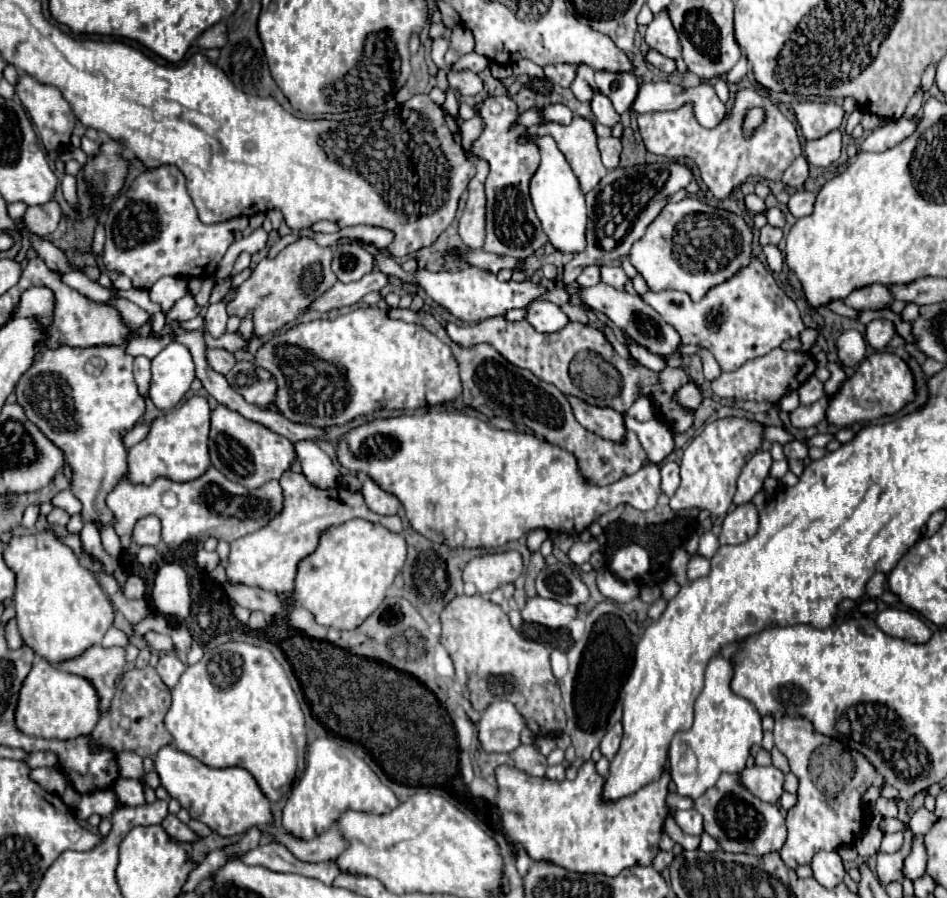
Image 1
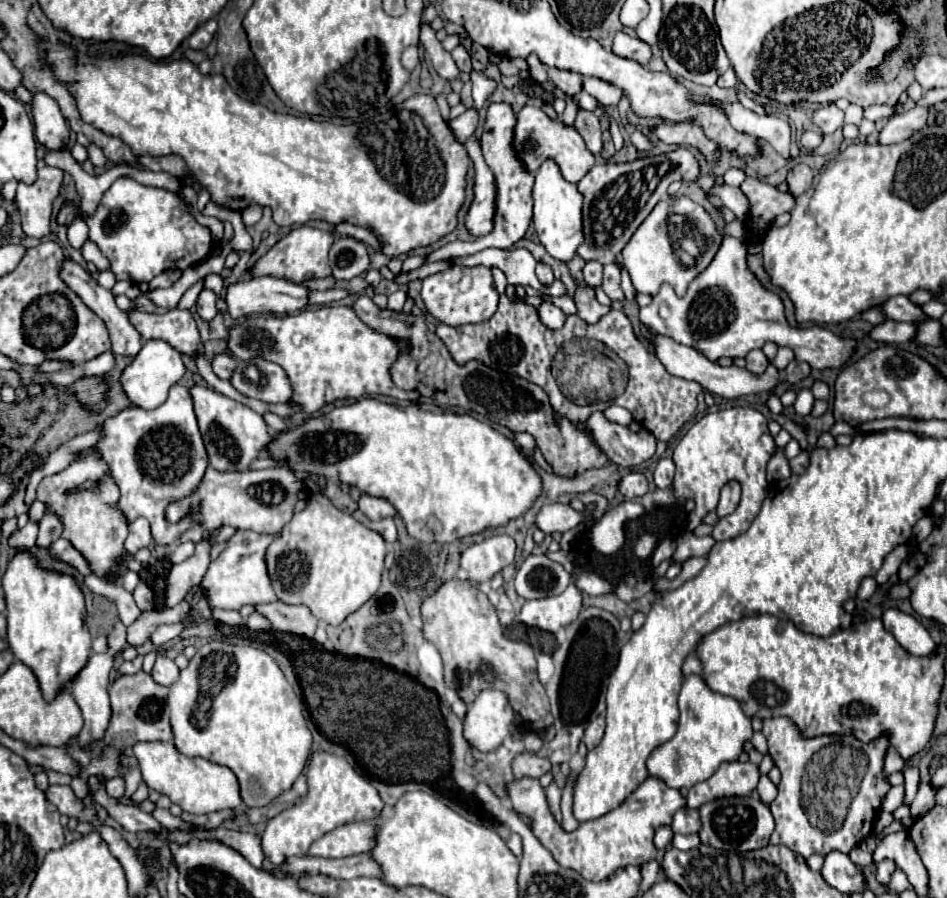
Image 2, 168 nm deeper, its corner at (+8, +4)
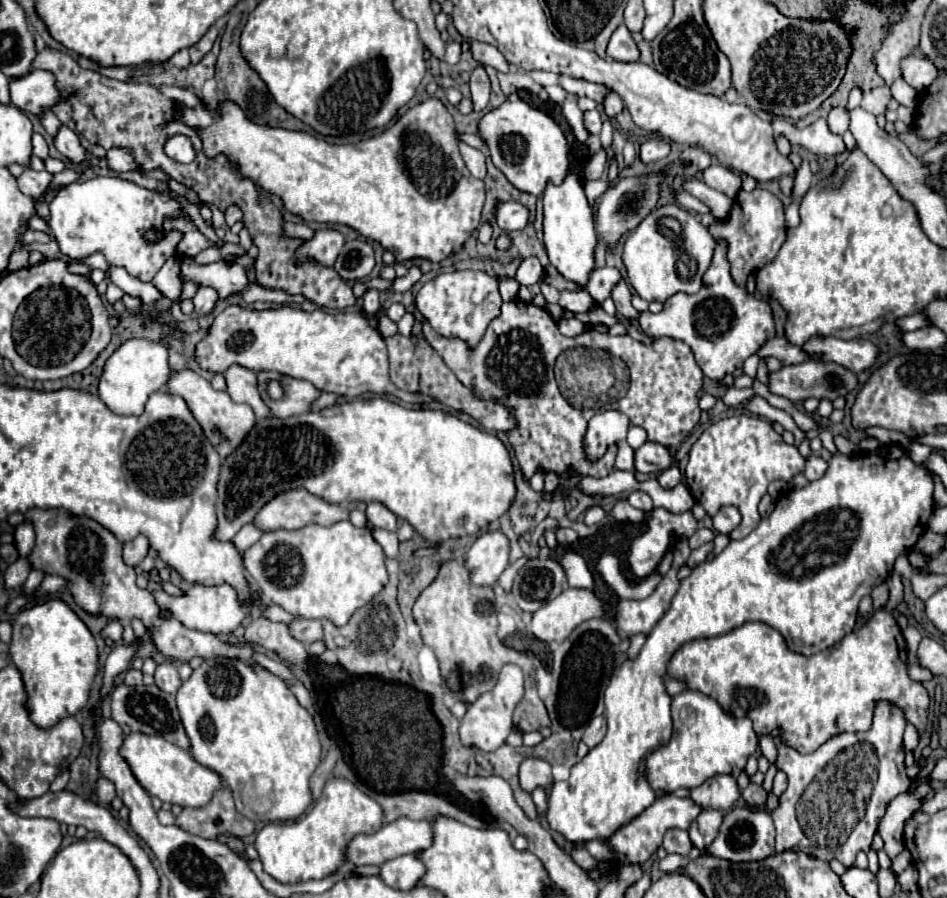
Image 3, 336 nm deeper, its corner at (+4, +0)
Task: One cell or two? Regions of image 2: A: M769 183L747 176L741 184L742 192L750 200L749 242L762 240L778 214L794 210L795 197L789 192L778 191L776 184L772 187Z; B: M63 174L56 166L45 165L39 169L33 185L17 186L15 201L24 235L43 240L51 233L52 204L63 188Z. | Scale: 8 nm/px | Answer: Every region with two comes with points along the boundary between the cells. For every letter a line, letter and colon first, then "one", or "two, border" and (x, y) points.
A: one
B: one

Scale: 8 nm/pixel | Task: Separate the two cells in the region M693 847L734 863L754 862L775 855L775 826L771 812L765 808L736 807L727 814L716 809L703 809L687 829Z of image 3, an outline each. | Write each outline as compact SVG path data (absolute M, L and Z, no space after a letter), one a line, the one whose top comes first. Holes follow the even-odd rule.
M744 806L724 813L718 836L711 842L706 853L734 863L760 861L775 855L775 826L771 812L765 808Z
M703 809L687 829L693 847L699 849L701 854L707 852L711 842L718 836L719 826L723 823L723 814L716 809Z

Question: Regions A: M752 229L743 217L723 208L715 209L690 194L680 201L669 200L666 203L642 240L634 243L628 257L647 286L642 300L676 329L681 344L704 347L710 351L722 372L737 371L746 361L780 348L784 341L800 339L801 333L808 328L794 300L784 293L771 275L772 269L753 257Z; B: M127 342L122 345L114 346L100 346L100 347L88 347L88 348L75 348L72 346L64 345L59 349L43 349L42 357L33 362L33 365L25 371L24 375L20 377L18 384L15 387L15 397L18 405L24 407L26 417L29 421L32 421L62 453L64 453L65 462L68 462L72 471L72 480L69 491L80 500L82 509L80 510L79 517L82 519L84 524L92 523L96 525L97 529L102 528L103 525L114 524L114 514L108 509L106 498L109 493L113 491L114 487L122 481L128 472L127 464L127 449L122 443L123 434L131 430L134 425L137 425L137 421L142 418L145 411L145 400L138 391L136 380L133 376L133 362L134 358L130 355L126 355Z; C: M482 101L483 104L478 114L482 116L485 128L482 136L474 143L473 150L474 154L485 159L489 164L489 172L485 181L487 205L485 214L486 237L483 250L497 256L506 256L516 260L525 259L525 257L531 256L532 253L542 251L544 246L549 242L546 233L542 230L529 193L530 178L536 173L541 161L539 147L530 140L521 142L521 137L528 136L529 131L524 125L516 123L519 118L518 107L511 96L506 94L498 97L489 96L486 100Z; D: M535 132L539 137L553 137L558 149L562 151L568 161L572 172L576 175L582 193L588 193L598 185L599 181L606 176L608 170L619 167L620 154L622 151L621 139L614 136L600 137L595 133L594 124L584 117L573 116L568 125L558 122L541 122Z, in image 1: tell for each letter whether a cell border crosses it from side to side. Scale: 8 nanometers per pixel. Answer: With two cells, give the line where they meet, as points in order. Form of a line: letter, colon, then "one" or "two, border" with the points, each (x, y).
A: two, border (752, 256), (731, 276), (714, 284), (697, 301), (692, 300), (681, 290), (647, 290)
B: one
C: one
D: two, border (597, 136), (596, 143), (601, 162), (608, 169)

